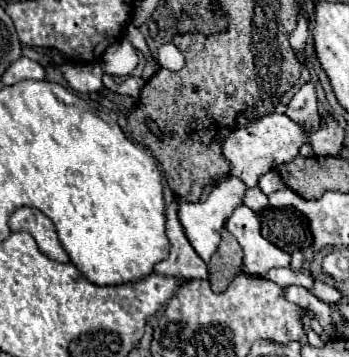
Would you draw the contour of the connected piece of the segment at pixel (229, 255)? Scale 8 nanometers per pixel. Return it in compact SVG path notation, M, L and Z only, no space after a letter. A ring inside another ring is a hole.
M223 229L221 243L207 265L209 277L217 277L219 293L223 293L229 287L231 279L241 273L241 267L243 267L243 249L239 247L237 239L227 229Z

